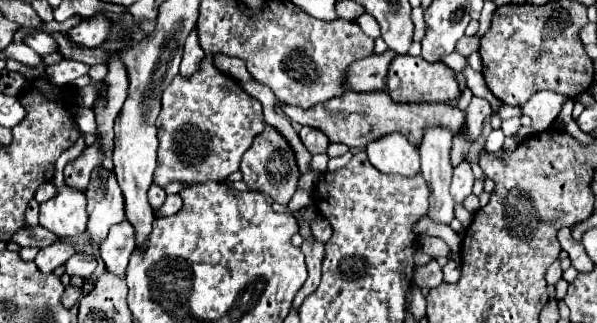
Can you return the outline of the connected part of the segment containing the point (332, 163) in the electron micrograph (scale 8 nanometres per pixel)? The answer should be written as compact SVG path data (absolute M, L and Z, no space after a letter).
M347 153L347 155L343 155L343 157L335 157L335 159L329 159L329 165L327 165L327 173L337 173L337 171L341 171L343 167L347 167L347 163L351 161L351 157L353 157L353 153Z

